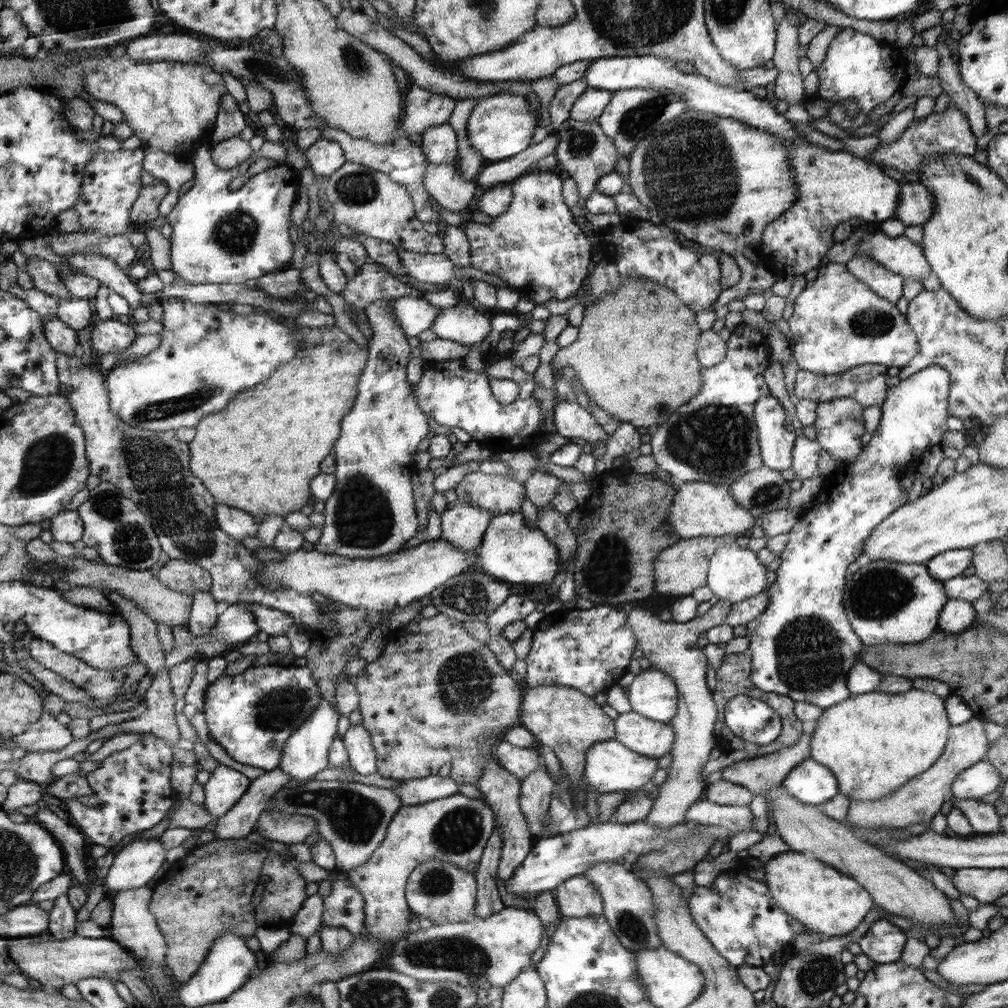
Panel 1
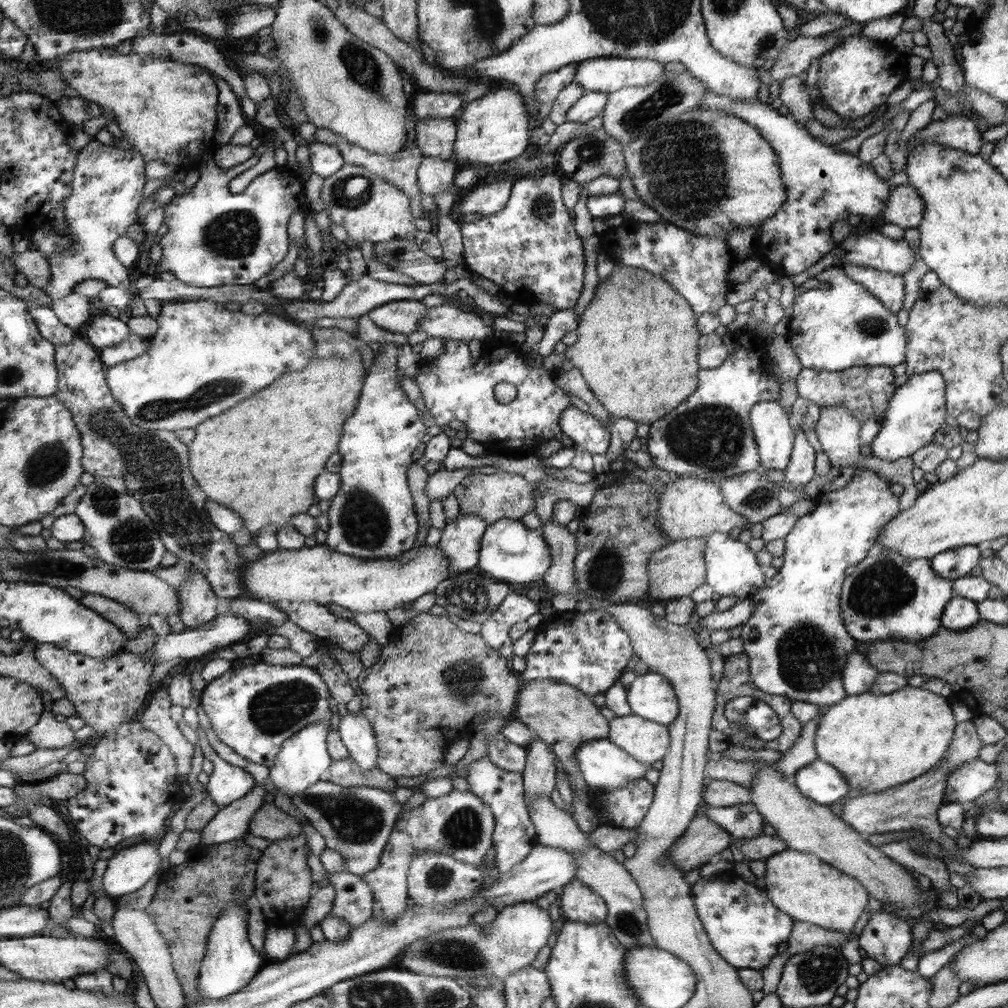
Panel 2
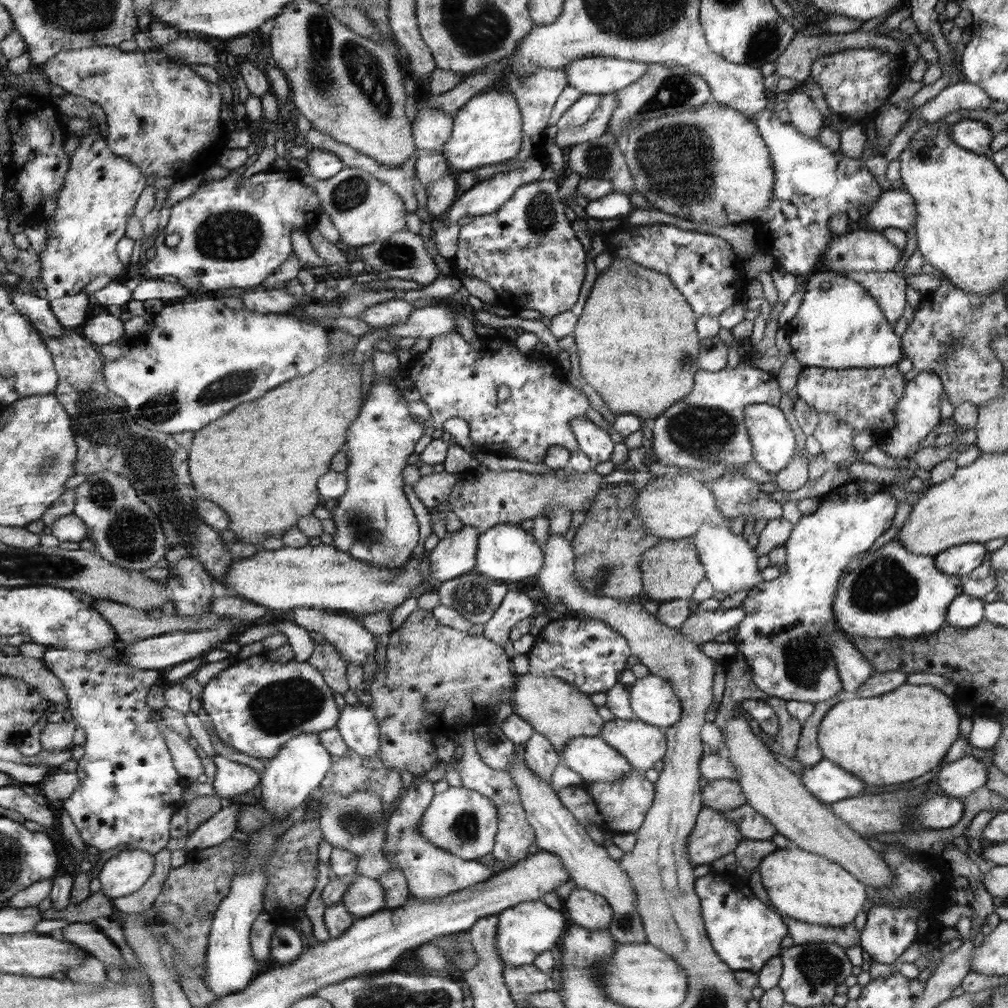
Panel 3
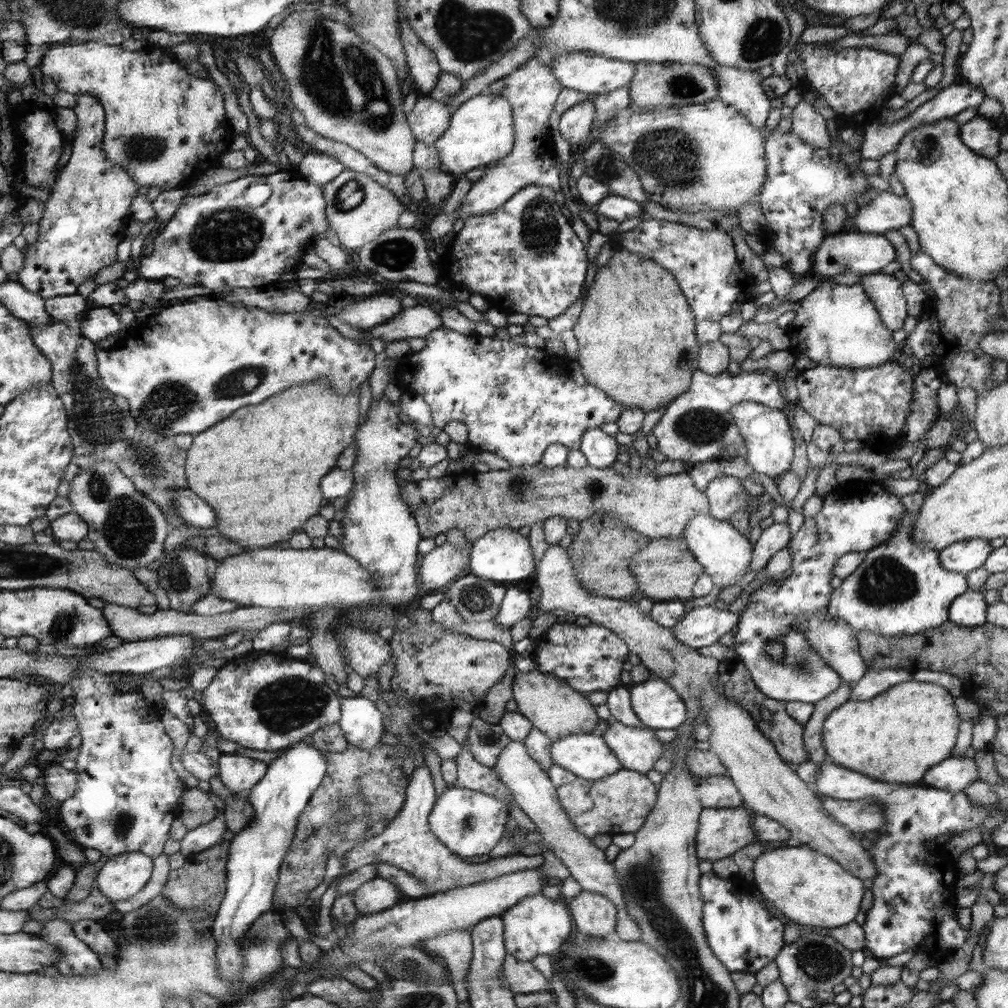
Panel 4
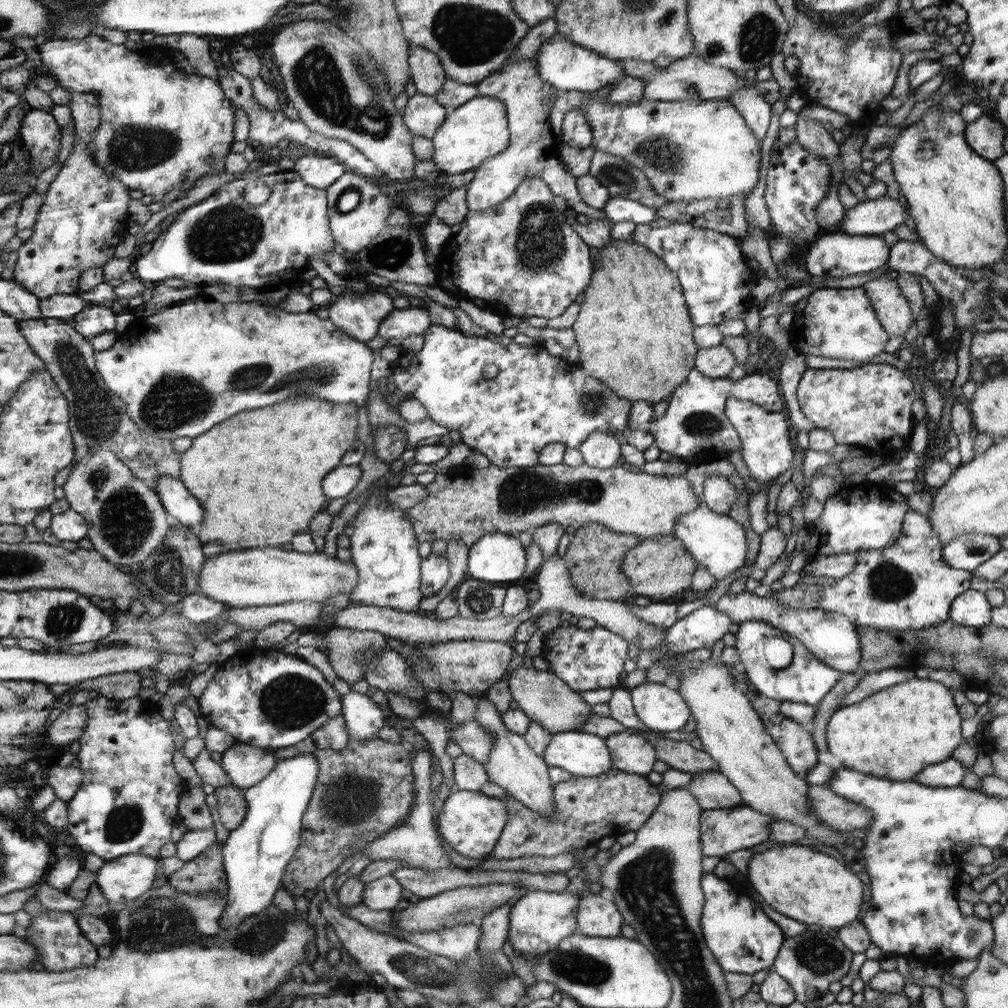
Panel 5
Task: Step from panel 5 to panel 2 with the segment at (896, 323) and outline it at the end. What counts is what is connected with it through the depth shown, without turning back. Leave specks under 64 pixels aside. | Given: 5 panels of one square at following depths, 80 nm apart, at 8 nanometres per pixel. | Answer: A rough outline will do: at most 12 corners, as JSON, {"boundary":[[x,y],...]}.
{"boundary":[[846,265],[854,282],[865,286],[893,313],[902,308],[901,275],[869,266]]}

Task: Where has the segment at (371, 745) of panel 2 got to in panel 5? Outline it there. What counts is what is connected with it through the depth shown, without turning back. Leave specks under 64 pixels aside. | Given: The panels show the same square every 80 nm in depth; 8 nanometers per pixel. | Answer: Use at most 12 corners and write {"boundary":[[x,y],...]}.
{"boundary":[[349,689],[341,716],[349,736],[376,738],[386,724],[377,702]]}

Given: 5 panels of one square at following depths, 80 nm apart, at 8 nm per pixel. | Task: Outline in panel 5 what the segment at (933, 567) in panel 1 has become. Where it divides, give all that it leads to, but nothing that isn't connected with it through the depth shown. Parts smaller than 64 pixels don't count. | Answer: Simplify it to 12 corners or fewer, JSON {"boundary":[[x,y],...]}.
{"boundary":[[964,534],[944,545],[948,566],[972,574],[1000,537]]}

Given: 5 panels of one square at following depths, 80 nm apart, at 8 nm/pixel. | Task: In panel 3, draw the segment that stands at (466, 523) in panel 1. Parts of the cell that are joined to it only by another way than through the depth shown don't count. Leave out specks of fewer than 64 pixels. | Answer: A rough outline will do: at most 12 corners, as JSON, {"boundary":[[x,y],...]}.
{"boundary":[[478,530],[450,532],[428,554],[433,590],[474,572]]}

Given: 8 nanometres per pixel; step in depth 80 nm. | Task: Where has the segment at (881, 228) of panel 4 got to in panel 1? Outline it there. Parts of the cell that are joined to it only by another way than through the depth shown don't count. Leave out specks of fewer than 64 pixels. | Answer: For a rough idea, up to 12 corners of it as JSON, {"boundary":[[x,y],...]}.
{"boundary":[[902,183],[895,216],[905,226],[923,225],[934,210],[930,190]]}

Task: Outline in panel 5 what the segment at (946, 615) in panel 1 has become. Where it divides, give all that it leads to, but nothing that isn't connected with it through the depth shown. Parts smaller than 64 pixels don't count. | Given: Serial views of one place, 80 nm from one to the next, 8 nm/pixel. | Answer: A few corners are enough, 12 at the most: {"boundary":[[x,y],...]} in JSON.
{"boundary":[[969,589],[952,602],[949,619],[980,628],[991,623],[985,594]]}

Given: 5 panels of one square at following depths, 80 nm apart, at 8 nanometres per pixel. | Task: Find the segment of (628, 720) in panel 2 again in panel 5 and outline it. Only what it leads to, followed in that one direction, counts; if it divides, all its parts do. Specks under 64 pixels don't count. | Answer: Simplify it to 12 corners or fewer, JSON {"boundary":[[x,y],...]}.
{"boundary":[[624,729],[605,742],[618,770],[644,776],[658,754]]}

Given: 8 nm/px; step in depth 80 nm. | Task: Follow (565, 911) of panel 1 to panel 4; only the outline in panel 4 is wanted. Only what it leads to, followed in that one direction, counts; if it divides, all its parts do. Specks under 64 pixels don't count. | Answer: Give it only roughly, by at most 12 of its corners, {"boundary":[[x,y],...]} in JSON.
{"boundary":[[582,890],[569,906],[578,932],[615,934],[618,906]]}

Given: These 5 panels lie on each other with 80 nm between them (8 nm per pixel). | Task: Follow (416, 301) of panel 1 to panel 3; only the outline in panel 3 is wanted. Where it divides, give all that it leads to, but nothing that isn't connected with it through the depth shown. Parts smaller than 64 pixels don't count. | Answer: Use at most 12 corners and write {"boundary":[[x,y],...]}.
{"boundary":[[396,298],[356,317],[374,329],[405,324],[415,307]]}

